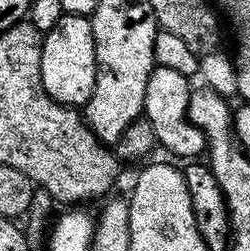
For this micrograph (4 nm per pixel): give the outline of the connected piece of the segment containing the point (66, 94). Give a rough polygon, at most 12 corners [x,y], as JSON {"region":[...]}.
{"region":[[66,16],[41,42],[43,90],[84,106],[95,90],[87,16]]}

